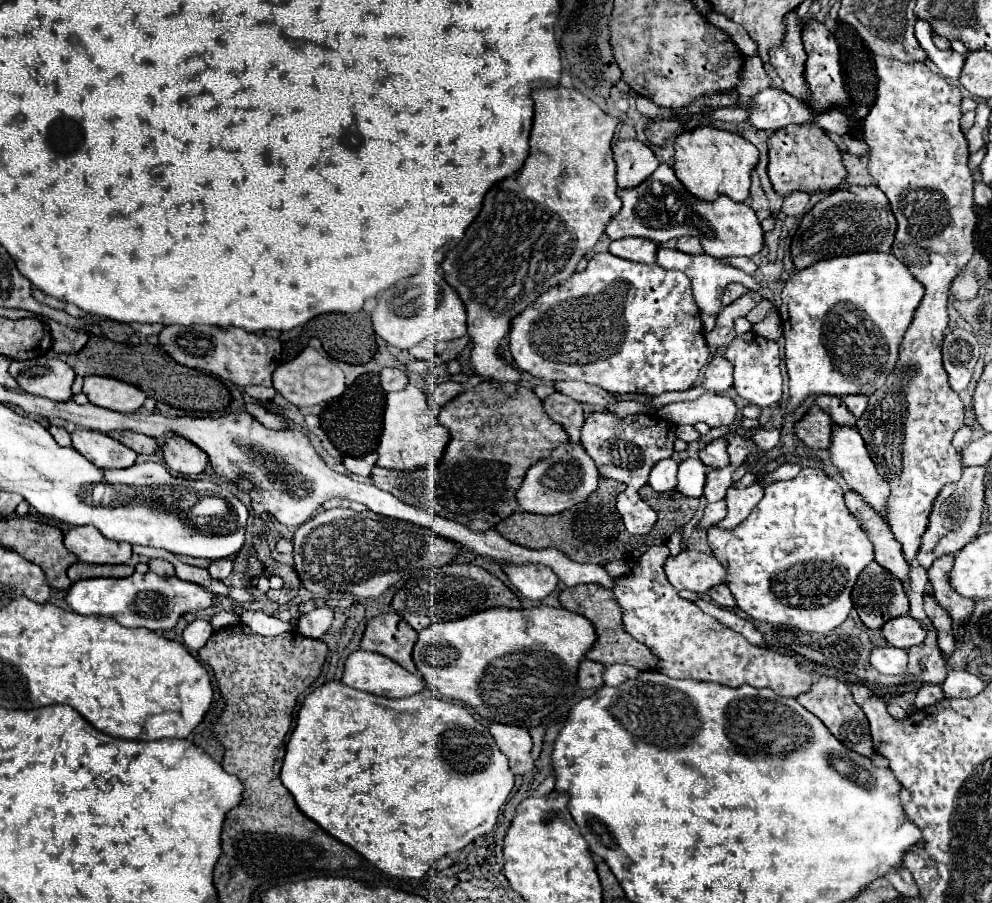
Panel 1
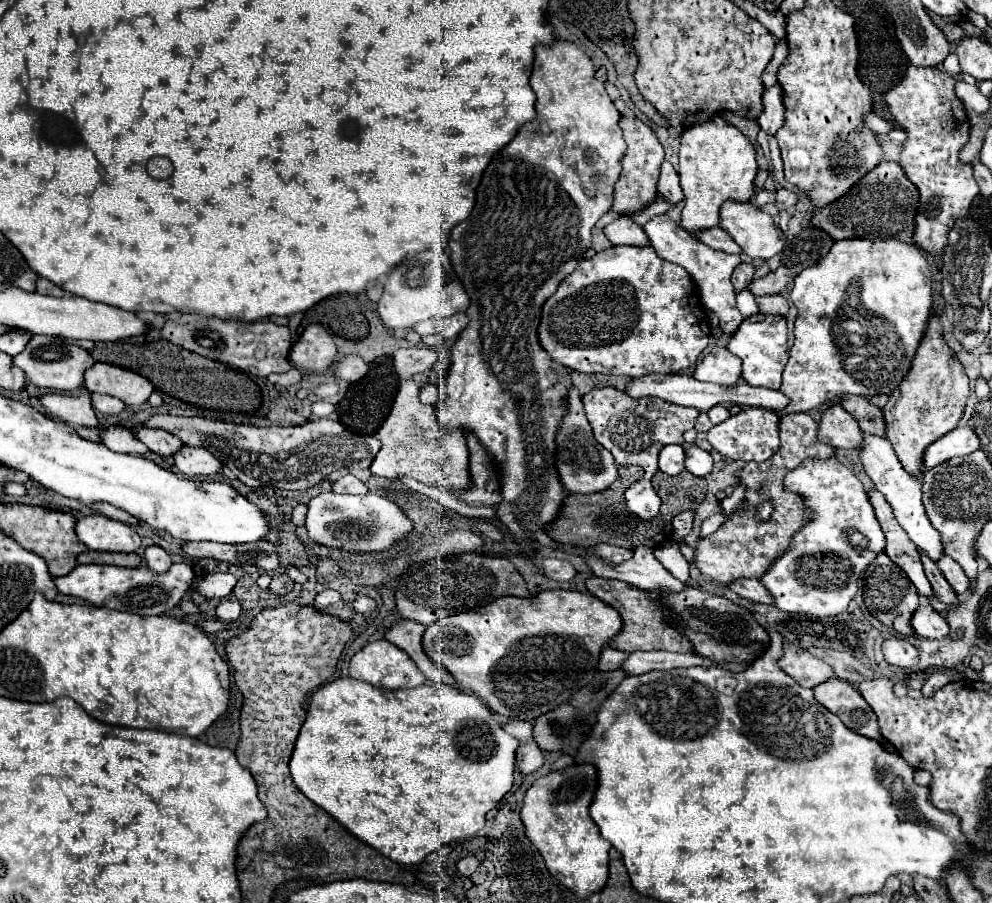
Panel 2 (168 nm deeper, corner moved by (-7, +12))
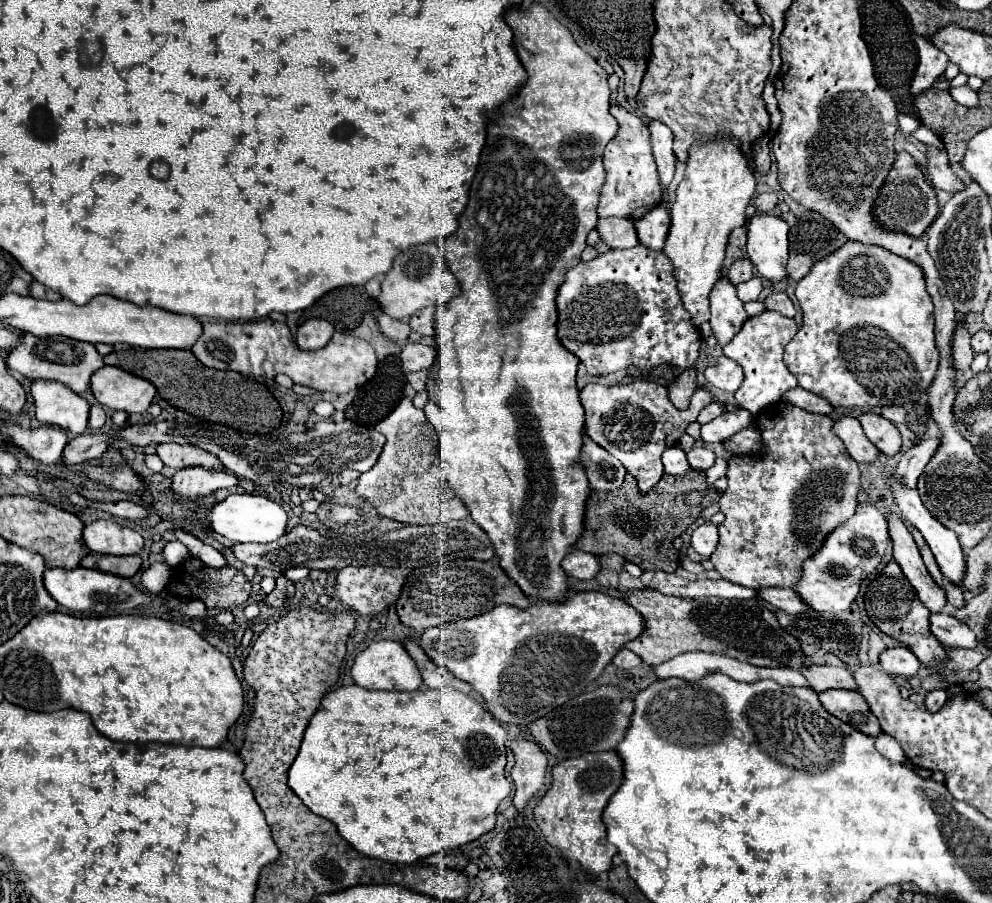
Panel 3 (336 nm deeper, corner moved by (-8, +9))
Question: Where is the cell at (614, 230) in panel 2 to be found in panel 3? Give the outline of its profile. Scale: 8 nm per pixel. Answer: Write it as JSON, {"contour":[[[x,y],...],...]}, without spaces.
{"contour":[[[618,217],[598,219],[596,229],[600,233],[600,239],[610,249],[630,249],[640,243],[632,219],[618,219]]]}

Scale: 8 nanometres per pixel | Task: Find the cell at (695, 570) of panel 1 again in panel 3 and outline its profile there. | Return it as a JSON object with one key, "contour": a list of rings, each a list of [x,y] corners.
{"contour":[[[780,401],[766,407],[758,419],[772,455],[764,463],[728,461],[728,489],[718,501],[726,519],[718,525],[720,541],[710,561],[722,579],[742,587],[792,587],[800,577],[800,563],[820,549],[824,535],[854,515],[860,471],[832,433],[834,421],[828,415],[814,415]]]}

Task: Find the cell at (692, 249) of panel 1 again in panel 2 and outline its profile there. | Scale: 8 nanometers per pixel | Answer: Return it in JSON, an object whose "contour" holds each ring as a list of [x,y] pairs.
{"contour":[[[711,228],[711,230],[703,230],[699,240],[707,246],[711,246],[713,250],[721,250],[727,254],[741,254],[739,244],[735,244],[735,240],[731,240],[731,236],[727,232],[723,232],[723,228]]]}

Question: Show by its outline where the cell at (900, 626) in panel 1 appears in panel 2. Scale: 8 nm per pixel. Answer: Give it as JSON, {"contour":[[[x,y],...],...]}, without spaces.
{"contour":[[[923,602],[917,608],[917,612],[913,614],[911,626],[913,626],[913,630],[915,630],[915,634],[919,638],[935,638],[935,640],[939,640],[939,638],[945,638],[949,634],[947,620],[939,612],[935,612],[929,602]]]}

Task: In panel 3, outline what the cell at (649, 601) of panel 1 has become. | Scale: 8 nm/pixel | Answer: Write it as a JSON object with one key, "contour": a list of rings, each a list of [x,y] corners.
{"contour":[[[806,665],[800,669],[806,677],[810,687],[820,693],[826,689],[858,689],[852,673],[842,667],[828,667],[828,665]]]}

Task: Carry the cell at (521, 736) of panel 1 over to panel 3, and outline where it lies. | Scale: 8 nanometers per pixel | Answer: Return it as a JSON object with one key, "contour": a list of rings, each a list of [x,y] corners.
{"contour":[[[524,733],[510,739],[506,747],[514,753],[514,767],[510,773],[516,783],[514,805],[516,809],[522,809],[544,783],[546,755],[542,753],[540,745],[530,737],[526,737]]]}

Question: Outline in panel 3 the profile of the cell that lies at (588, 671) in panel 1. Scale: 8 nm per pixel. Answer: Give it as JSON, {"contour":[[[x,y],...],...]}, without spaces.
{"contour":[[[620,649],[620,651],[614,655],[612,663],[614,663],[616,667],[620,667],[620,669],[634,669],[634,667],[642,665],[642,659],[636,657],[636,655],[634,655],[632,651],[628,651],[628,649]]]}

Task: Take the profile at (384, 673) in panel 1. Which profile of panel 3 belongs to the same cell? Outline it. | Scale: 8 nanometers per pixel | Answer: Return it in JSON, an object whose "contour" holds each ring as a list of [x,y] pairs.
{"contour":[[[378,641],[372,643],[368,649],[364,649],[352,665],[352,679],[356,685],[364,689],[384,689],[384,691],[416,691],[422,685],[422,677],[416,663],[396,641]]]}

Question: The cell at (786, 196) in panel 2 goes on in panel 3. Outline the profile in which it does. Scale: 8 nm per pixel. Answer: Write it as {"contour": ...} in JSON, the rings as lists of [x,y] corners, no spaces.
{"contour":[[[760,193],[760,195],[756,197],[754,205],[756,205],[758,211],[768,213],[768,211],[772,211],[772,209],[778,205],[778,197],[776,197],[774,193]]]}

